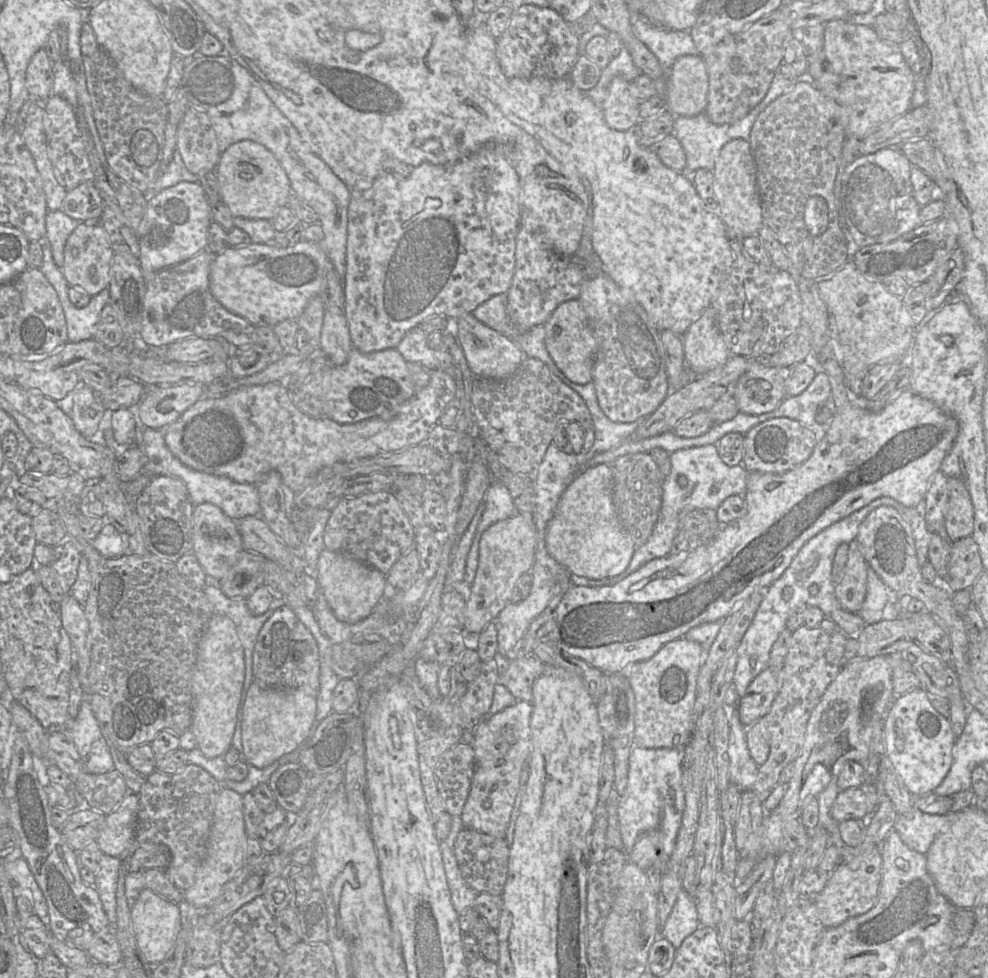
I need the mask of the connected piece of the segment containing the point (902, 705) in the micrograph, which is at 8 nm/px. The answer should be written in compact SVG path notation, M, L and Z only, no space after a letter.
M922 687L897 697L884 721L884 740L887 756L907 790L915 797L932 793L944 780L953 761L952 748L956 739L950 720L932 706L930 696Z

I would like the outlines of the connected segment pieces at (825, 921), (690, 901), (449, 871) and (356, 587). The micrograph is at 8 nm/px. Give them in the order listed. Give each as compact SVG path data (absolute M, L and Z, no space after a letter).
M873 848L850 862L840 862L836 866L830 873L825 888L814 901L819 913L819 918L825 928L837 927L851 917L866 913L875 905L881 882L881 864L882 857L879 848Z
M681 888L668 919L660 929L660 934L678 949L684 939L700 926L695 897Z
M452 816L452 823L450 832L445 840L440 842L440 850L443 859L443 865L445 869L445 875L447 879L447 884L449 887L451 902L458 915L462 914L465 910L474 906L475 899L477 897L477 892L472 889L468 883L465 881L455 856L455 841L459 832L465 828L461 816Z
M326 548L318 559L316 580L335 616L349 624L355 624L371 614L383 596L385 585L384 575L375 567Z

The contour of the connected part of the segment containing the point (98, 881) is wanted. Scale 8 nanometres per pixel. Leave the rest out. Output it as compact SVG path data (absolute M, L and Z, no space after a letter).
M102 853L97 870L94 872L93 887L101 900L104 912L111 925L115 925L116 890L121 859Z

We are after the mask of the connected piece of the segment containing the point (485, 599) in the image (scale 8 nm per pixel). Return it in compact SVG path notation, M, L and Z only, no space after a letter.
M517 513L485 530L480 539L478 567L464 611L465 632L478 635L508 605L516 582L532 567L535 550L536 527L530 514Z

